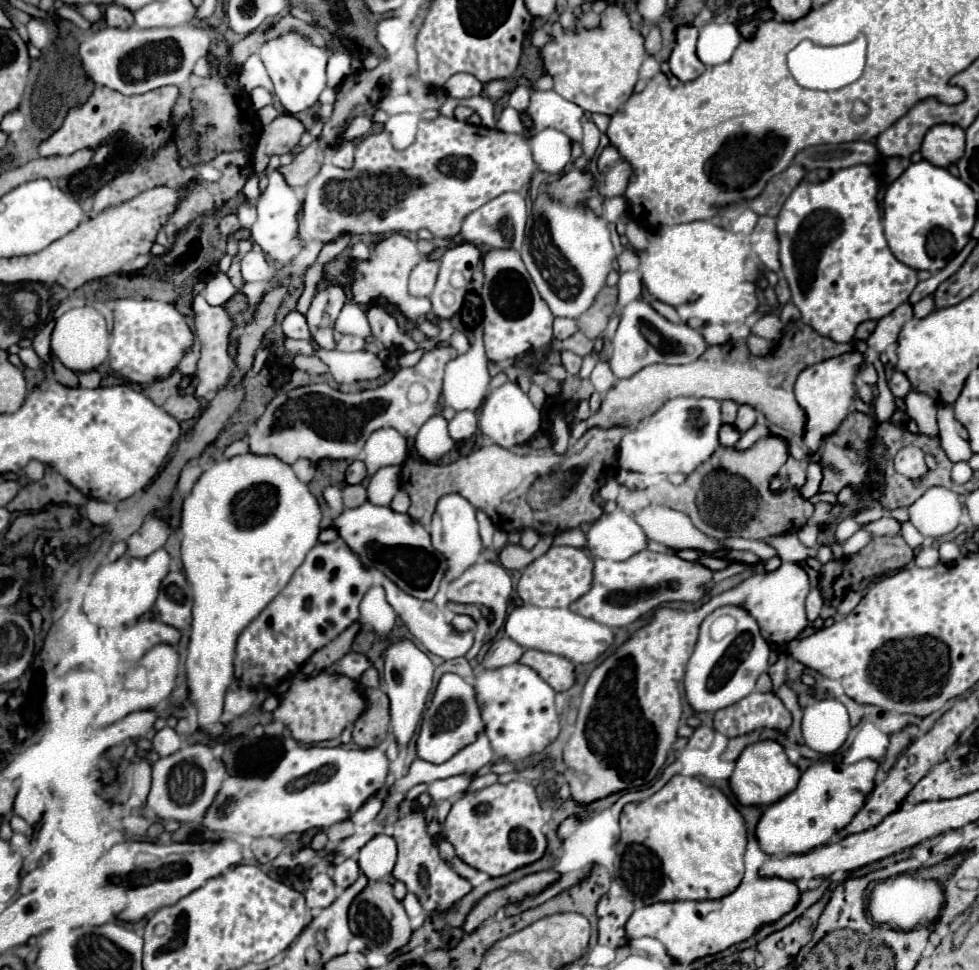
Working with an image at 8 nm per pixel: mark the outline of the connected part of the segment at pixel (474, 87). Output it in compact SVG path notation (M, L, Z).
M454 74L446 84L444 84L444 90L446 90L446 96L450 98L472 98L476 94L482 94L482 88L484 84L472 76L472 74Z

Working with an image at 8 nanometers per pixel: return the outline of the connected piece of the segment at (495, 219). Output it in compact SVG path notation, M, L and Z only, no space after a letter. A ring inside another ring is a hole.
M504 192L496 198L492 198L490 202L486 202L484 206L480 206L478 210L470 212L462 222L460 236L468 242L474 242L474 244L488 244L490 248L520 250L522 240L524 240L526 218L528 218L528 212L526 212L524 196L520 192Z

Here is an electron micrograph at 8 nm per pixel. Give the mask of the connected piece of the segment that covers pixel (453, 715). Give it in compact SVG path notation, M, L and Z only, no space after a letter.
M444 674L434 690L432 702L426 708L422 716L422 726L420 734L416 740L416 750L418 758L432 762L432 764L442 764L450 760L454 754L458 754L464 746L472 744L482 732L486 724L482 720L482 710L476 700L476 690L472 684L468 684L464 678L458 674Z

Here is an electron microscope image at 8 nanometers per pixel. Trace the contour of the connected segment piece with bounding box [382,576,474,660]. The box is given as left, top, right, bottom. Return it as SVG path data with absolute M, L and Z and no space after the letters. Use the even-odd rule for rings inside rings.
M384 576L384 580L382 580L382 588L386 590L386 600L388 600L388 604L396 610L396 614L402 618L402 622L408 626L408 630L414 634L414 638L424 644L426 650L430 650L432 654L442 656L444 660L460 658L460 656L464 656L464 654L470 650L474 634L472 634L470 630L458 632L458 630L452 626L452 622L444 616L444 612L442 612L434 602L424 602L424 600L412 598L410 594L406 594L404 590L400 590L400 588L398 588L390 578L386 578L386 576Z

